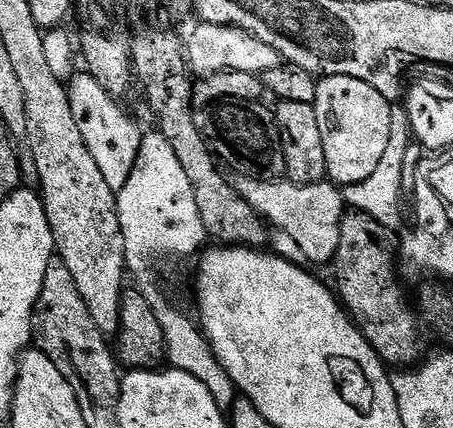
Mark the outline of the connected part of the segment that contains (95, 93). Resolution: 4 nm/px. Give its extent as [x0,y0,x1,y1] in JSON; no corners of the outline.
[70,75,142,194]

